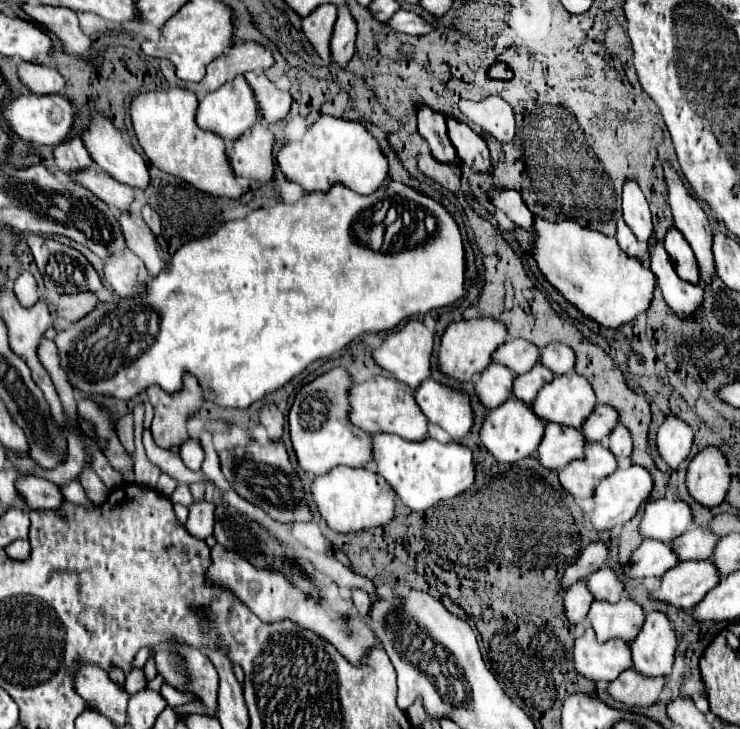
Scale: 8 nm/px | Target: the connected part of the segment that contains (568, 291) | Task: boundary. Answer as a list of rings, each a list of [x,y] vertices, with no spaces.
[[[536,217],[534,229],[536,229],[536,241],[532,245],[532,253],[534,253],[534,259],[540,267],[540,271],[564,295],[564,299],[570,305],[574,305],[578,311],[592,317],[594,321],[598,321],[604,327],[616,329],[620,325],[626,325],[636,315],[640,315],[648,309],[648,305],[652,301],[652,291],[654,291],[654,285],[656,285],[656,277],[638,259],[630,259],[620,249],[620,245],[616,243],[614,237],[606,237],[600,231],[586,229],[586,227],[578,225],[576,221],[550,223],[550,221],[540,219],[540,217]]]

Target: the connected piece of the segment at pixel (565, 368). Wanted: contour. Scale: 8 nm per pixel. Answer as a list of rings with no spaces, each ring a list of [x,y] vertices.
[[[552,343],[546,345],[540,353],[540,361],[542,365],[546,365],[548,369],[554,371],[554,375],[564,375],[564,373],[572,373],[574,365],[576,365],[576,353],[570,345],[566,343]]]

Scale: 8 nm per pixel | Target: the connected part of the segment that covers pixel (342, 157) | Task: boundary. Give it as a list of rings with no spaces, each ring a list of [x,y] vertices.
[[[322,115],[300,141],[284,145],[276,161],[282,173],[306,191],[328,191],[332,183],[342,183],[356,193],[368,195],[388,177],[388,157],[382,153],[376,137],[360,121],[332,115]]]

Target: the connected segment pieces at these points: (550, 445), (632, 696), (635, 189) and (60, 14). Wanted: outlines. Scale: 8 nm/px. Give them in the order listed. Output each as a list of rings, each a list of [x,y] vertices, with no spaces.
[[[548,423],[544,439],[538,447],[538,459],[548,469],[562,469],[568,461],[584,457],[588,441],[582,429],[560,423]]]
[[[632,667],[608,685],[608,693],[628,705],[652,705],[658,701],[664,683],[666,677],[640,677],[640,673]]]
[[[634,181],[624,183],[622,193],[622,209],[624,209],[624,221],[636,235],[636,239],[644,245],[654,237],[654,225],[652,225],[652,213],[648,207],[648,201]]]
[[[26,3],[24,11],[32,17],[32,21],[40,23],[44,29],[58,35],[64,43],[66,53],[90,57],[92,41],[82,33],[74,11],[70,11],[66,7],[46,7],[46,5],[38,5],[38,3]]]

